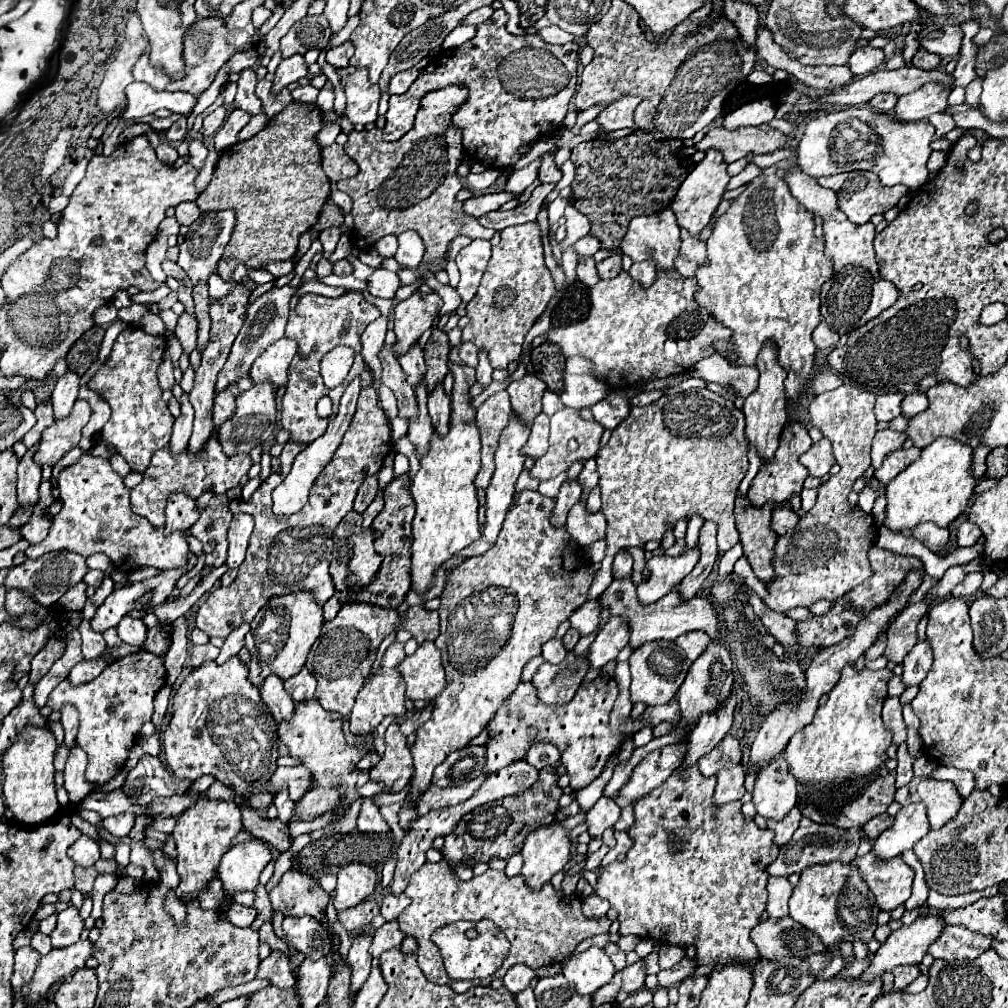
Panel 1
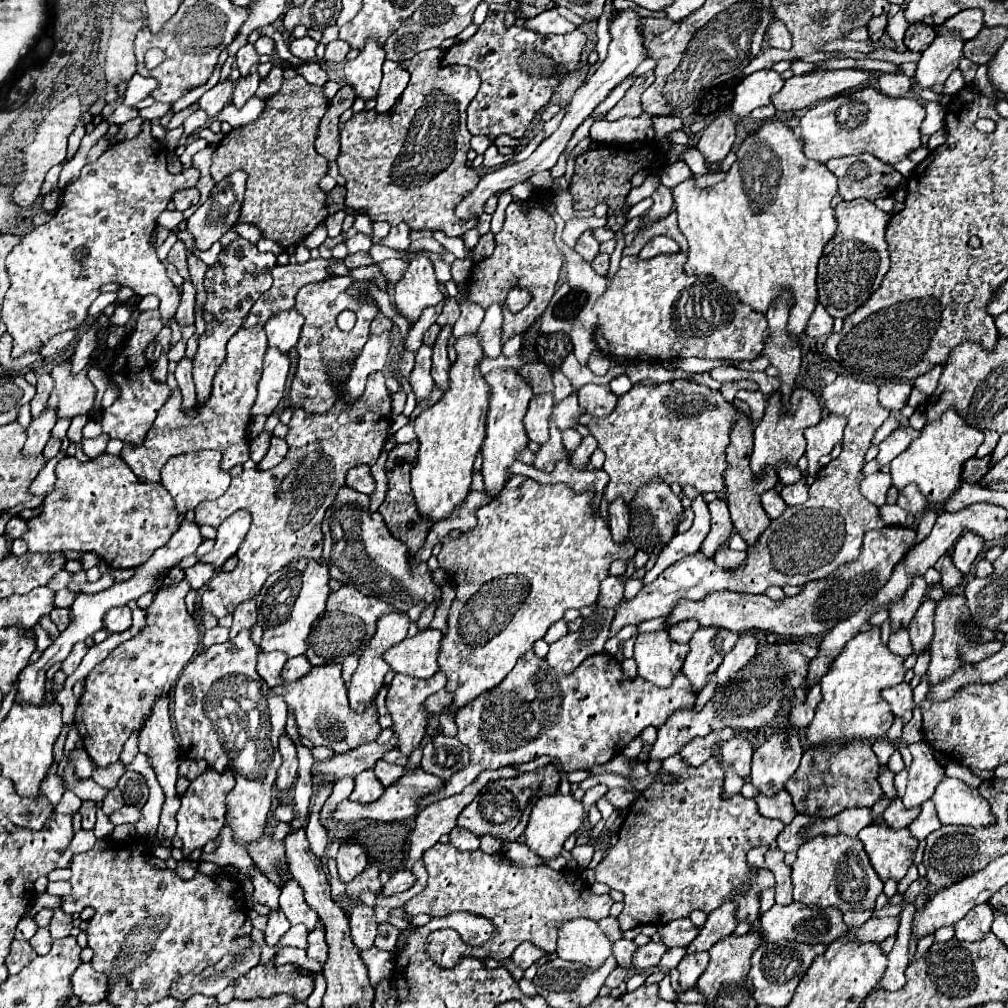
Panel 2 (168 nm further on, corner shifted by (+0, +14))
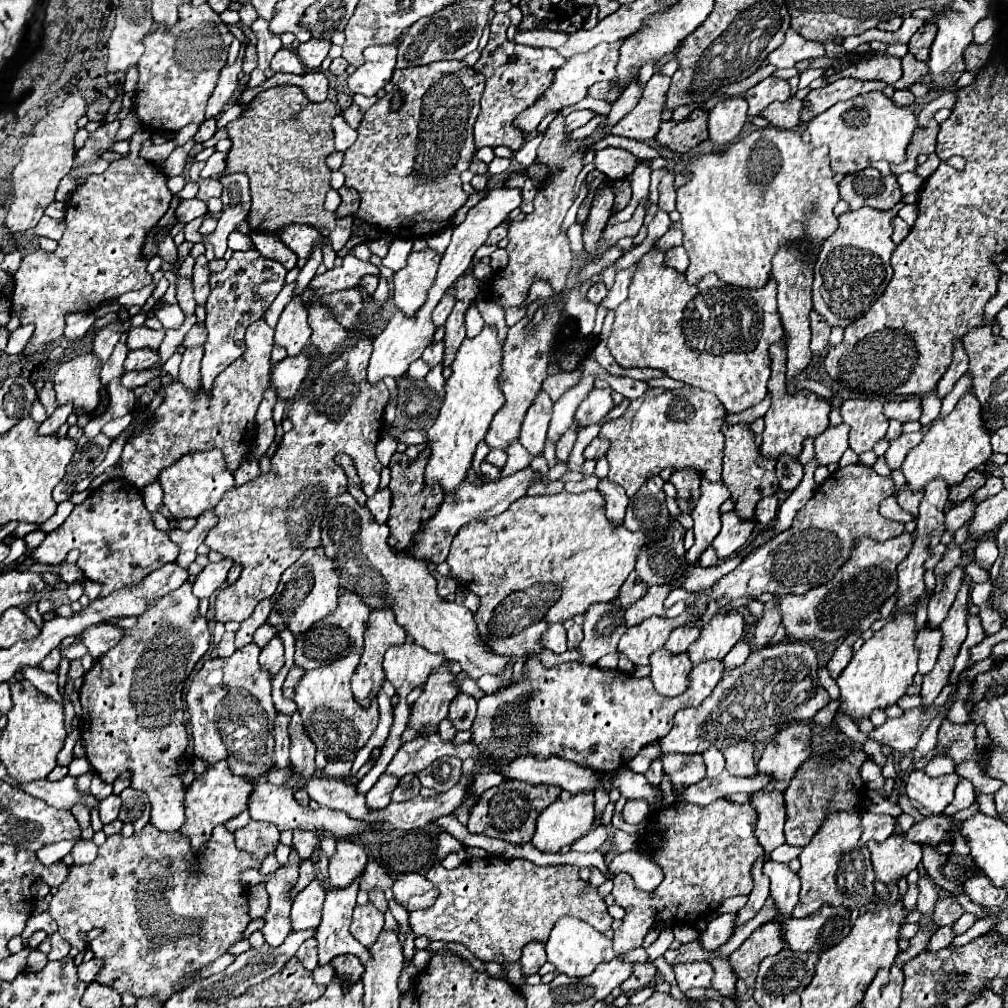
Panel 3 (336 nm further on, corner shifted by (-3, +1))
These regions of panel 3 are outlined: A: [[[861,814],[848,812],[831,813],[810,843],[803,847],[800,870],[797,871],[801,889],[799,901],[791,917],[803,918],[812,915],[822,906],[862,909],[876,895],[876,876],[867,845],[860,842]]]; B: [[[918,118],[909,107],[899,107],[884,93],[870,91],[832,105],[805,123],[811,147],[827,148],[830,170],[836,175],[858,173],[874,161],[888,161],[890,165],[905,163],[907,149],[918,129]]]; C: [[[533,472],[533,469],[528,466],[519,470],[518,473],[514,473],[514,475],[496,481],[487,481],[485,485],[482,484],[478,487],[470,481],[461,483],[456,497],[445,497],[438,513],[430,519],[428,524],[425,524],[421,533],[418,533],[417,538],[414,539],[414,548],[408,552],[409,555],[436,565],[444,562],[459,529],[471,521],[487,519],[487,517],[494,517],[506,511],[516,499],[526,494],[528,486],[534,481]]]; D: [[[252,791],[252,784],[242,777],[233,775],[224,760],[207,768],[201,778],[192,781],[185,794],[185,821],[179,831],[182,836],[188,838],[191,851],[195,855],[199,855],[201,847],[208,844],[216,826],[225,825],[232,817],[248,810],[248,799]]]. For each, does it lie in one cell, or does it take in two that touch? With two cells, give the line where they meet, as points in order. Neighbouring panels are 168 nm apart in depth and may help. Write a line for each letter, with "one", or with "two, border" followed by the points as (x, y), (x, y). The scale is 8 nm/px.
A: one
B: one
C: one
D: one

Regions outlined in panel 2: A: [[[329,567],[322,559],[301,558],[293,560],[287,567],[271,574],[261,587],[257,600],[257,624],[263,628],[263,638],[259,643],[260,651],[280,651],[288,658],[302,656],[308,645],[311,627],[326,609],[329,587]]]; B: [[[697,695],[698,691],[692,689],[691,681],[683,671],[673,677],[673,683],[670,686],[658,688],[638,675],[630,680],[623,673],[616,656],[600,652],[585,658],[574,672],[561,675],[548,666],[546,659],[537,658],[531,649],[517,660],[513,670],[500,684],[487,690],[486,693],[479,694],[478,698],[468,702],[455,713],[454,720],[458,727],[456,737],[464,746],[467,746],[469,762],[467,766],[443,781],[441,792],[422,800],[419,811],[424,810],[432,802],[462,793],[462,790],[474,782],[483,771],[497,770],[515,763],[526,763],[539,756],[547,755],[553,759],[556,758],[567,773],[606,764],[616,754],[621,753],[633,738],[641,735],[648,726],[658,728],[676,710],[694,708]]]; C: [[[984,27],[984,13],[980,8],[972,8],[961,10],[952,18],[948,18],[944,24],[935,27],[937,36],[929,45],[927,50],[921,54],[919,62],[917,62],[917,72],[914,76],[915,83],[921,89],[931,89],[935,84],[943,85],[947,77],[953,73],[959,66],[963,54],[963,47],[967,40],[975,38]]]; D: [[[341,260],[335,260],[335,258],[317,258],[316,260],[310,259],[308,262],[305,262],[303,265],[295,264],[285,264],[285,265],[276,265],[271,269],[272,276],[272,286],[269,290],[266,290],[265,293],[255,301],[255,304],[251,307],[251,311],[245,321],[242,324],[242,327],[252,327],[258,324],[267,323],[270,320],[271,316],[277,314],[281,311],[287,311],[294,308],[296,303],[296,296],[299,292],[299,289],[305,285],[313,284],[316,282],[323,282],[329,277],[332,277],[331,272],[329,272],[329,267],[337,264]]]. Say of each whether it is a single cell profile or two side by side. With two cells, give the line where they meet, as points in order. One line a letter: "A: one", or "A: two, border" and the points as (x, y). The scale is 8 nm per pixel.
A: one
B: one
C: two, border (938, 33), (945, 29), (956, 29), (966, 40)
D: one

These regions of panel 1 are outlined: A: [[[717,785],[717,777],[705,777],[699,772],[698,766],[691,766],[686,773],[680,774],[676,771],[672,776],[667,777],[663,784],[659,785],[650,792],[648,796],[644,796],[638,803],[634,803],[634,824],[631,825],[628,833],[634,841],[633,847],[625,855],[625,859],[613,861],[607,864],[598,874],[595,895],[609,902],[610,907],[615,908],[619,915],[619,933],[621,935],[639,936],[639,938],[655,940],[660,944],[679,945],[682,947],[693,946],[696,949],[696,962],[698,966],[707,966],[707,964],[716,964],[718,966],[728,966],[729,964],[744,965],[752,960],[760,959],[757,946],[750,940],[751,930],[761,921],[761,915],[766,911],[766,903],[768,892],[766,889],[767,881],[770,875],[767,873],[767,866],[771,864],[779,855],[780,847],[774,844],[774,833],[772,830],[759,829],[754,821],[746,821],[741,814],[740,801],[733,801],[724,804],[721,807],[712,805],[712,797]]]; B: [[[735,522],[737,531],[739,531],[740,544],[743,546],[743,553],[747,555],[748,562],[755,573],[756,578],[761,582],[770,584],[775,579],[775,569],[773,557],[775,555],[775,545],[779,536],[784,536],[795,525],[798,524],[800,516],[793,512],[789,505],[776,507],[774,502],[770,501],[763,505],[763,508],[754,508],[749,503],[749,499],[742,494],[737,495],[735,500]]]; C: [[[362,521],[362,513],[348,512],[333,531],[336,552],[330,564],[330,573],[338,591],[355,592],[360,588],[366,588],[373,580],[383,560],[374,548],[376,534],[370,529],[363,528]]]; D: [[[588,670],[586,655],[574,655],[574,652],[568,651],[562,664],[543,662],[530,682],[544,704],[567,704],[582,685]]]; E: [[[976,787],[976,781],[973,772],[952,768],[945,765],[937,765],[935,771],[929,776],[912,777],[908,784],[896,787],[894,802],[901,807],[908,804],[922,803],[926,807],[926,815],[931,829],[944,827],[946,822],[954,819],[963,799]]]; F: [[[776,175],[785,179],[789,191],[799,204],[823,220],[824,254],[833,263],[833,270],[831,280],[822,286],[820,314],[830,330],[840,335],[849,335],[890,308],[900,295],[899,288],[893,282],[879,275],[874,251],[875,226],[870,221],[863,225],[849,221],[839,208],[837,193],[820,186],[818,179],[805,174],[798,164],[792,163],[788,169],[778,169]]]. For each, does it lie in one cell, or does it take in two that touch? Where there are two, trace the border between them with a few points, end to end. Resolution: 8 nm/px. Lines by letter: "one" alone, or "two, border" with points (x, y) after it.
A: one
B: two, border (775, 506), (771, 513), (770, 528), (778, 536)
C: one
D: one
E: two, border (929, 775), (949, 780), (963, 798)
F: one

